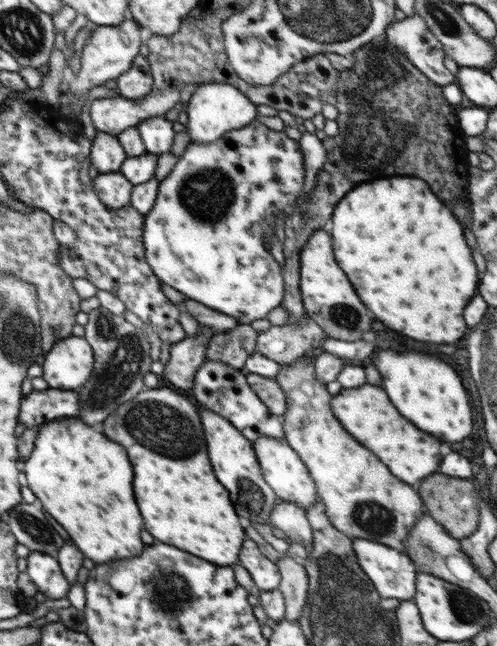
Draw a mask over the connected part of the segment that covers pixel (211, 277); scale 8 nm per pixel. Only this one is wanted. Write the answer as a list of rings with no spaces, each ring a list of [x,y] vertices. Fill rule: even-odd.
[[[257,119],[242,129],[229,130],[228,133],[224,134],[216,142],[210,142],[210,144],[191,142],[186,151],[178,157],[178,161],[174,168],[172,168],[172,172],[160,182],[154,206],[148,214],[145,214],[143,246],[146,262],[148,262],[154,274],[162,283],[172,286],[178,292],[182,292],[188,299],[201,302],[204,306],[209,306],[218,312],[227,314],[229,317],[234,317],[240,325],[249,325],[254,320],[264,318],[272,308],[280,306],[285,291],[283,272],[274,257],[272,257],[270,250],[266,250],[264,239],[271,239],[273,237],[277,216],[285,210],[285,218],[288,211],[294,206],[297,196],[301,193],[302,185],[304,185],[303,160],[304,157],[303,153],[300,152],[299,142],[288,138],[283,131],[275,132],[267,128]]]

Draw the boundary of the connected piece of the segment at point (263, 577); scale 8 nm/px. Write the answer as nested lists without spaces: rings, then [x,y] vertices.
[[[255,541],[244,542],[239,563],[248,570],[260,591],[272,591],[279,588],[281,572],[277,564],[264,555]]]

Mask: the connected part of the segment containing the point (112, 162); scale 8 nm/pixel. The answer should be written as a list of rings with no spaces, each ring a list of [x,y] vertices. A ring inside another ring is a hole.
[[[101,133],[92,140],[92,166],[99,173],[119,172],[126,157],[116,135]]]

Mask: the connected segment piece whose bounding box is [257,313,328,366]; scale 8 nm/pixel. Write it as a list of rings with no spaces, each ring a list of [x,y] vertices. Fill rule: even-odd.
[[[304,313],[297,323],[272,325],[259,333],[257,351],[284,366],[306,352],[322,352],[321,342],[327,337],[324,329]]]

